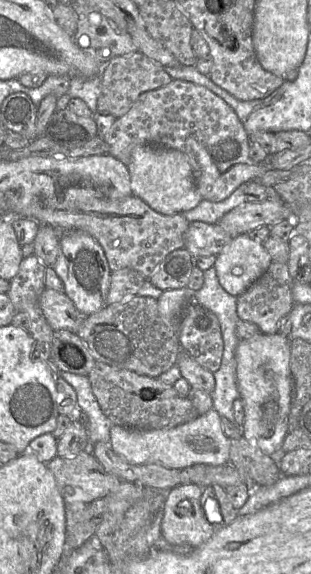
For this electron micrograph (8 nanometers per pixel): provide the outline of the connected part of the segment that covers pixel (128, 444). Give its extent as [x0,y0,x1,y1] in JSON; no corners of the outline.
[109,408,231,469]

